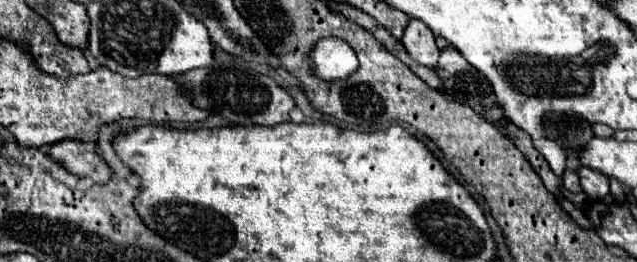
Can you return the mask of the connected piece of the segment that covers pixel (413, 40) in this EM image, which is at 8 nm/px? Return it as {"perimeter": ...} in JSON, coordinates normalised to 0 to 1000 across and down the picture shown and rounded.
{"perimeter":[[[645,73],[645,88],[636,111],[633,134],[633,172],[639,187],[639,202],[645,210],[645,225],[651,225],[655,240],[683,263],[683,233],[689,225],[689,187],[683,172],[683,141],[677,126],[677,111],[670,111],[670,95],[664,95],[664,80],[651,80]]]}

